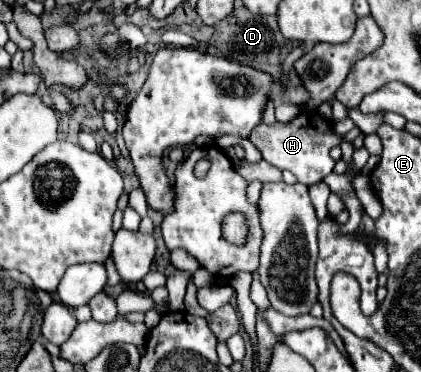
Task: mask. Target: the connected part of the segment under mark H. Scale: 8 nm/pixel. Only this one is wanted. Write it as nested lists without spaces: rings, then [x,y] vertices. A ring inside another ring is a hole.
[[[301,112],[291,122],[275,122],[271,126],[259,124],[249,134],[249,140],[261,150],[263,160],[271,162],[273,166],[283,166],[283,170],[295,174],[297,182],[313,186],[333,172],[335,162],[329,156],[329,150],[333,146],[339,146],[343,138],[333,130],[331,120],[319,116],[317,112]]]

